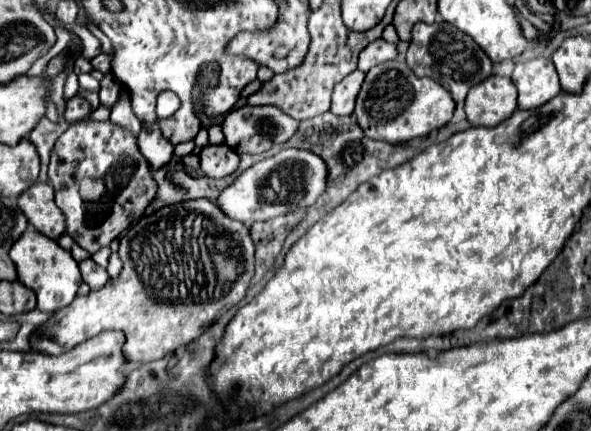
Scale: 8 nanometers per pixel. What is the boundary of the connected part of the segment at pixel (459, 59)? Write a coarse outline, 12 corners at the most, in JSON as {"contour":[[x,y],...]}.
{"contour":[[418,23],[414,75],[436,79],[456,103],[492,75],[492,61],[454,25]]}

